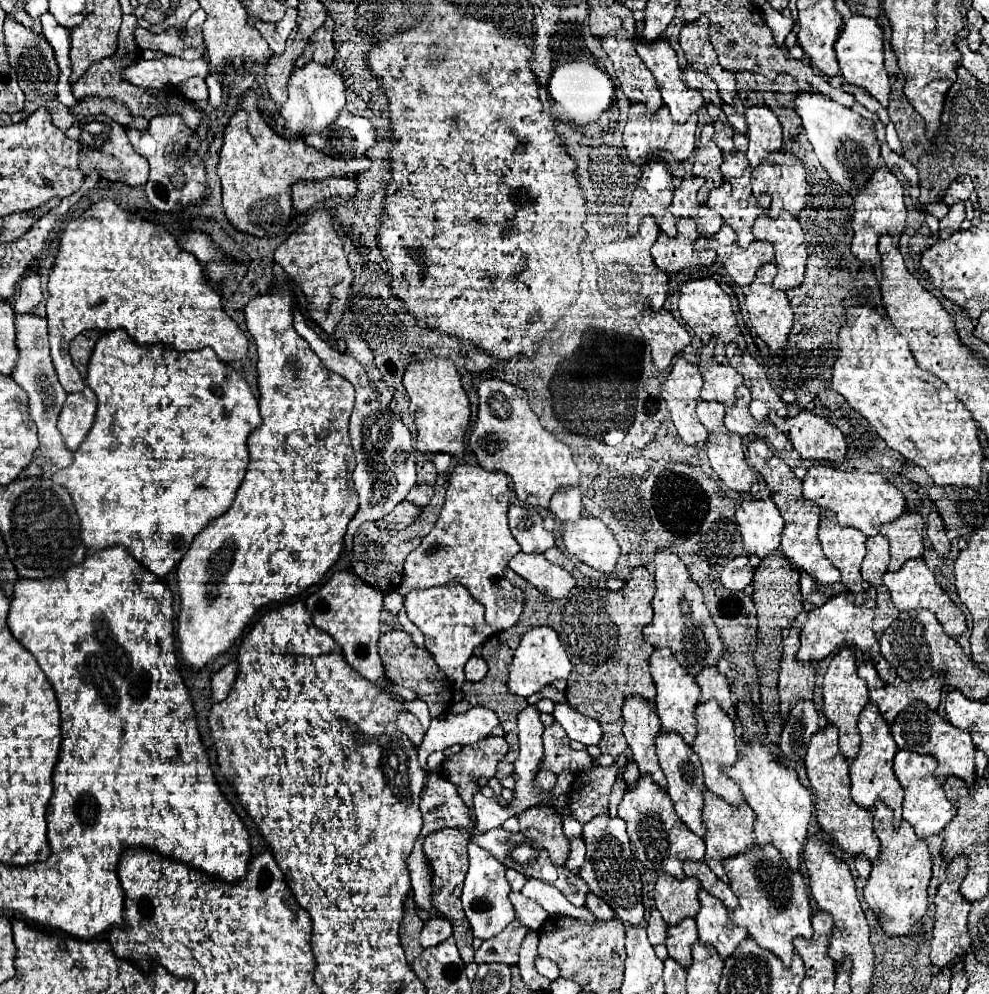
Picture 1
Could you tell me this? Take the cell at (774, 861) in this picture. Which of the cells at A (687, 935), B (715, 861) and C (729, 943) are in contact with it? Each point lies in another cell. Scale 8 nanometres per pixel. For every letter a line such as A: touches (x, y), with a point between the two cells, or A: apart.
A: apart
B: touches (730, 856)
C: touches (737, 923)

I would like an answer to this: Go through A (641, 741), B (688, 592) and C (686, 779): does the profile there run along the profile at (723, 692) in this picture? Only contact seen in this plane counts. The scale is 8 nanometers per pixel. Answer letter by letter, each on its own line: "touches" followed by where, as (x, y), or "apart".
A: apart
B: touches (704, 669)
C: apart

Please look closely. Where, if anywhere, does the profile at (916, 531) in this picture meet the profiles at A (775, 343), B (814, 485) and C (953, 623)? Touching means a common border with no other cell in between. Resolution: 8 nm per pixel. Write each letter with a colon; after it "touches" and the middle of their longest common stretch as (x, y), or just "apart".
A: apart
B: touches (891, 520)
C: touches (903, 564)

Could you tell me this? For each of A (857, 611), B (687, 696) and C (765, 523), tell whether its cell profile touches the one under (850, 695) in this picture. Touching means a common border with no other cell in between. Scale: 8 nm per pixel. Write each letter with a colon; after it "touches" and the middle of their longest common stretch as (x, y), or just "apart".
A: touches (847, 646)
B: apart
C: apart

